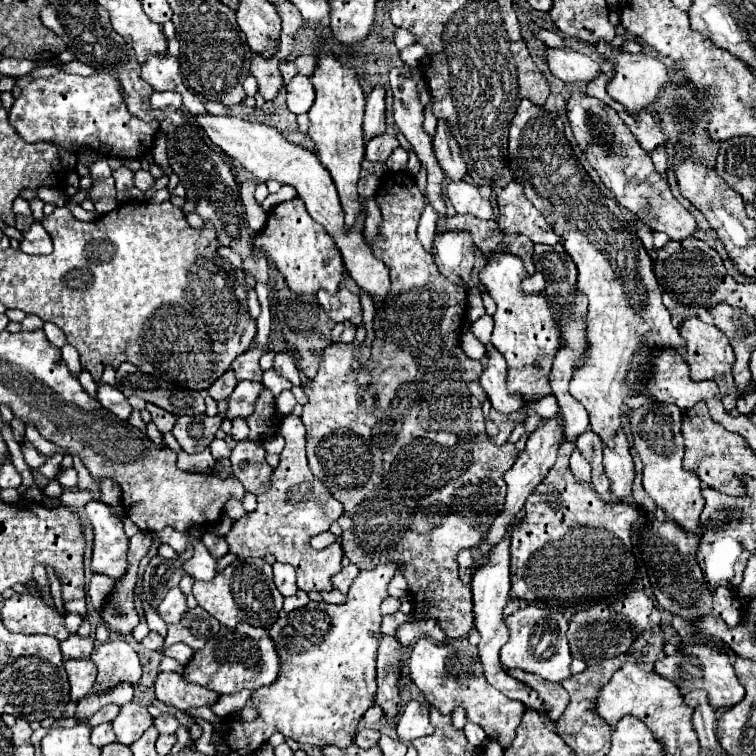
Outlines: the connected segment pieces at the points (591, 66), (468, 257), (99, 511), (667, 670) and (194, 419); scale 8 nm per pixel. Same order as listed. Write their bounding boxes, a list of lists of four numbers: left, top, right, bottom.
[[548,48,602,82],[432,232,474,284],[84,500,128,580],[656,644,746,708],[172,414,222,452]]

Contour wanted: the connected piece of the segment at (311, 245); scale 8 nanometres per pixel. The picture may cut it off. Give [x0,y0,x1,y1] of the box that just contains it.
[254,198,344,294]

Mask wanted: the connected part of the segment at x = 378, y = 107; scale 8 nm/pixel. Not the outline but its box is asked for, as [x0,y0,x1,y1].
[364,88,384,140]

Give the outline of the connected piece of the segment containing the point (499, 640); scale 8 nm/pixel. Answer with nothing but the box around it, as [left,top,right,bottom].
[472,536,542,710]

